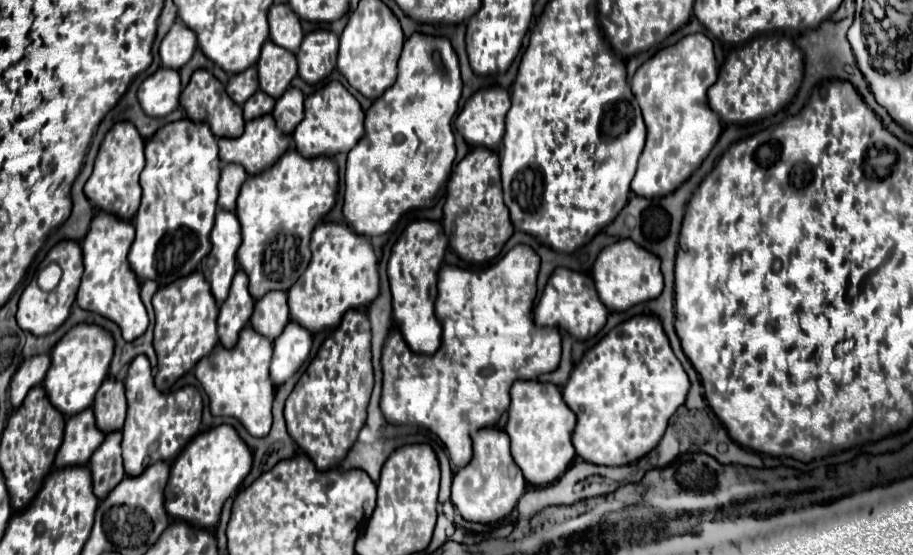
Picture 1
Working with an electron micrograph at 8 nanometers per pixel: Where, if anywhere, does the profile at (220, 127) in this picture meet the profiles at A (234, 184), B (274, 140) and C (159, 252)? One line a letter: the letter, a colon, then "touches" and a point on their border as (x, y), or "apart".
A: apart
B: touches (234, 137)
C: touches (203, 123)

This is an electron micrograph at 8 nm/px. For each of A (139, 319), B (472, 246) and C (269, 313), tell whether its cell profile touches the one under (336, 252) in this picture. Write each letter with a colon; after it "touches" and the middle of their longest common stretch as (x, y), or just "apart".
A: apart
B: apart
C: touches (288, 307)

